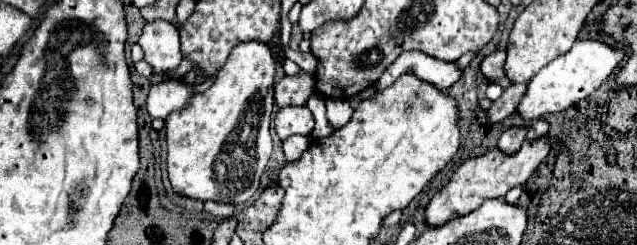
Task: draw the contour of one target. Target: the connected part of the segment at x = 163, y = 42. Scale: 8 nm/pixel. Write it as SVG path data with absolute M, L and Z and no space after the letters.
M163 19L149 21L143 27L139 45L143 47L145 59L153 65L155 73L171 71L181 63L179 31L173 23L167 23Z

